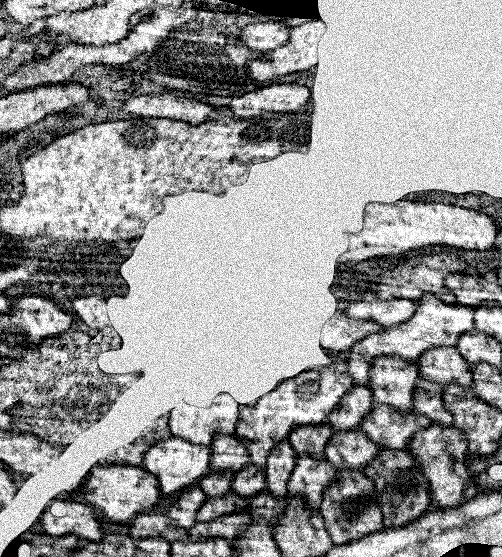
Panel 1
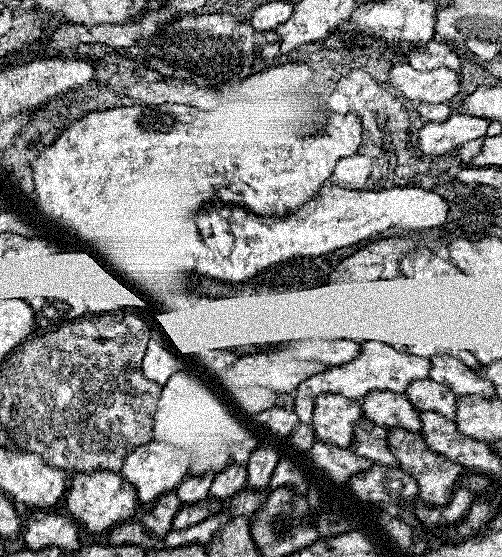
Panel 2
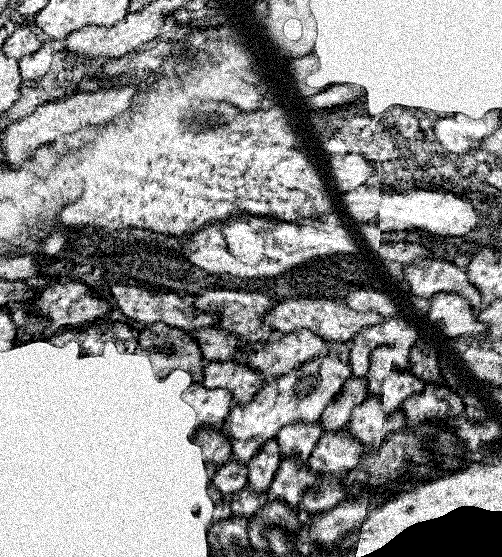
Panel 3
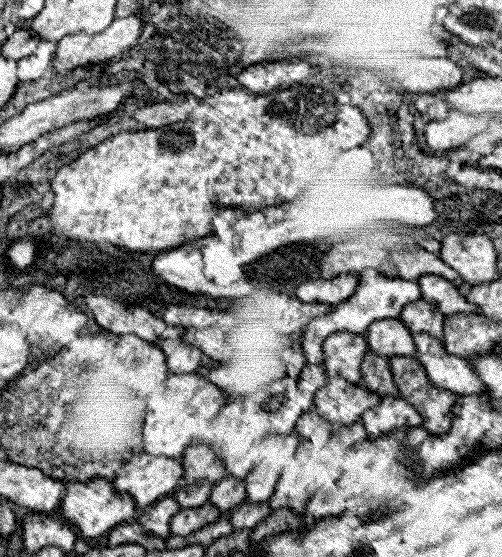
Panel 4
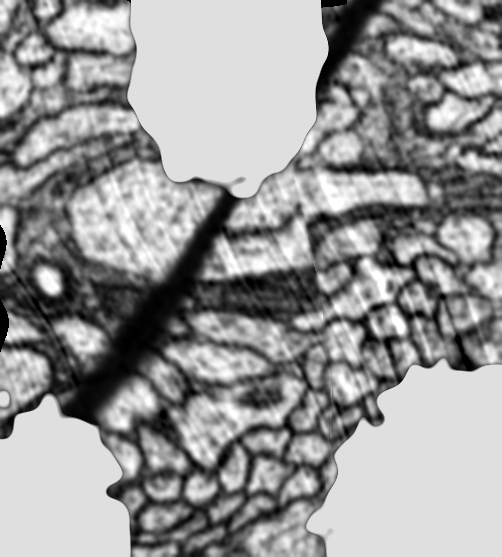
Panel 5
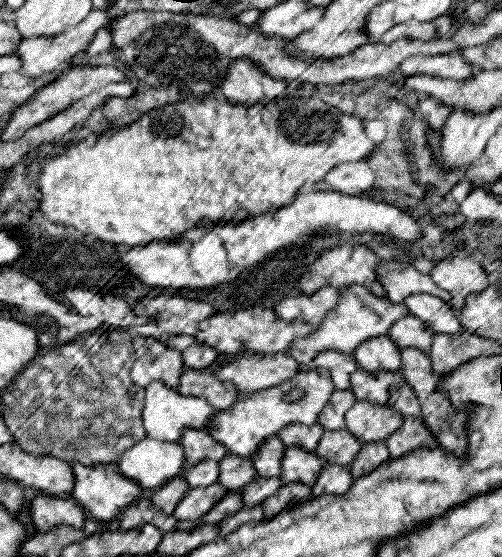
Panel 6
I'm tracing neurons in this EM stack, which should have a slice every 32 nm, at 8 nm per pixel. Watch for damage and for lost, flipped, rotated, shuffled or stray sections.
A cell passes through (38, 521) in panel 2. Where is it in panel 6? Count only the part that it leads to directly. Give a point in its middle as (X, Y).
(48, 512)

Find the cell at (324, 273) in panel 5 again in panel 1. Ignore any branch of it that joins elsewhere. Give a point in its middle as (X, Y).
(385, 314)

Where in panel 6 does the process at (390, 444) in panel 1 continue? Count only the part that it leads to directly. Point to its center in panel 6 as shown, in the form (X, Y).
(367, 422)

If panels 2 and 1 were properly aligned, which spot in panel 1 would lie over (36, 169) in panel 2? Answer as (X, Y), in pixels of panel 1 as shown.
(26, 168)

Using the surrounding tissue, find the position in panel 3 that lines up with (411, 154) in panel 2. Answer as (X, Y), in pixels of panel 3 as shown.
(428, 154)

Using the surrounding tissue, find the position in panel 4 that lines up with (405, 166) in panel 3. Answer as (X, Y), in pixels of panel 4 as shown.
(388, 160)

